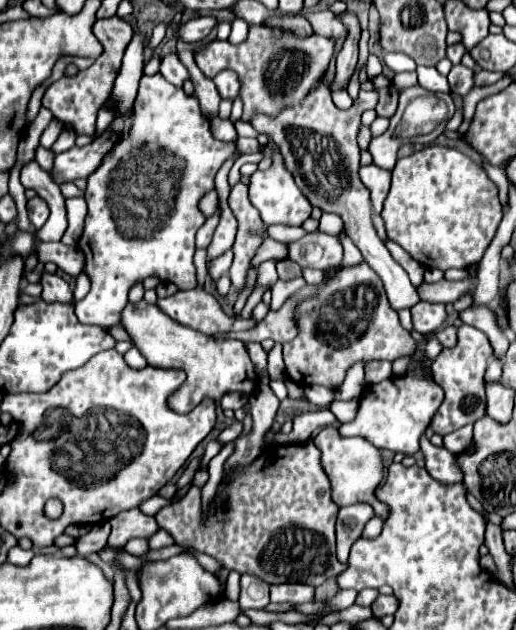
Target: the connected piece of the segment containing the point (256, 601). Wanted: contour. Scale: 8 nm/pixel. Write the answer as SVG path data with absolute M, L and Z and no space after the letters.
M241 575L239 603L243 609L263 609L269 603L269 583L261 581L255 575Z

